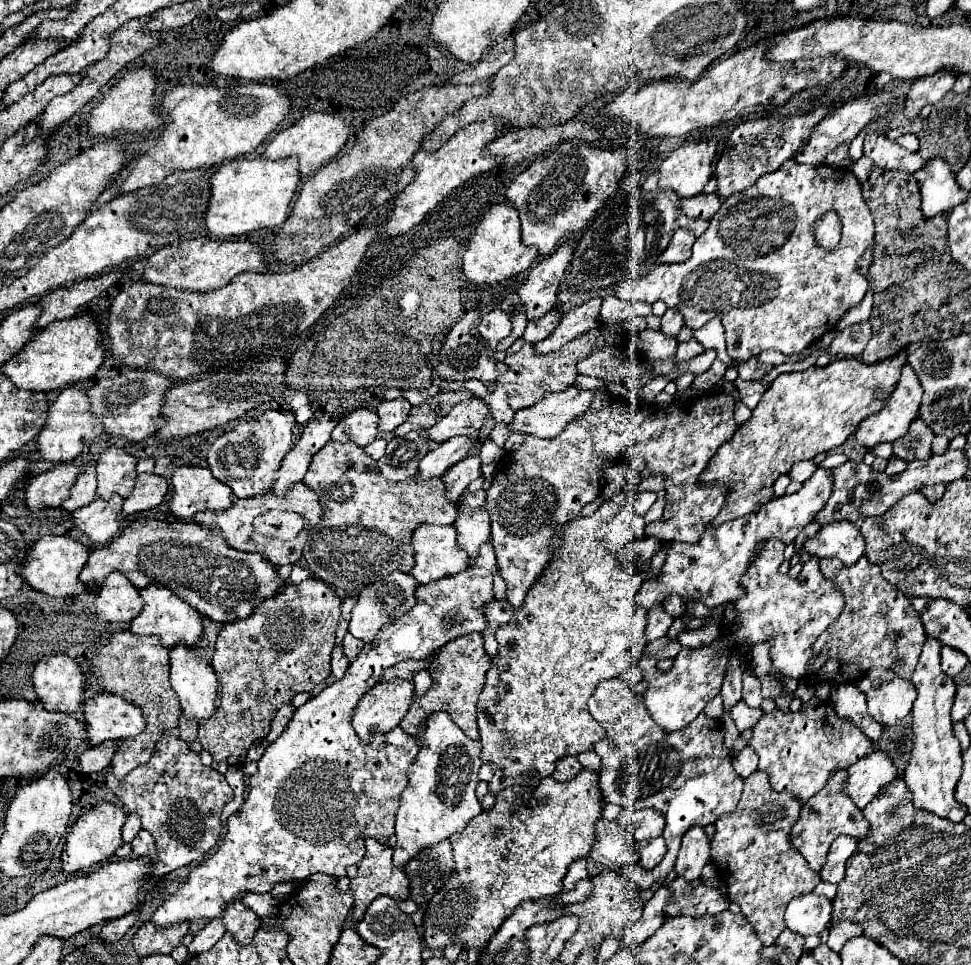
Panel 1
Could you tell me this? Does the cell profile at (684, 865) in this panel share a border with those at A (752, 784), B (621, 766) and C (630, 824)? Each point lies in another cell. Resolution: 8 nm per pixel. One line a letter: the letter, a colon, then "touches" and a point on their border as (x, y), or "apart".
A: touches (709, 852)
B: touches (680, 841)
C: apart

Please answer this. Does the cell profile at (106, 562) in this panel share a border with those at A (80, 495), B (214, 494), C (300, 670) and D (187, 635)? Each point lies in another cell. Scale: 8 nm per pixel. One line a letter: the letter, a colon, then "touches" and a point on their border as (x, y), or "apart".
A: apart
B: touches (182, 520)
C: touches (256, 606)
D: touches (176, 596)

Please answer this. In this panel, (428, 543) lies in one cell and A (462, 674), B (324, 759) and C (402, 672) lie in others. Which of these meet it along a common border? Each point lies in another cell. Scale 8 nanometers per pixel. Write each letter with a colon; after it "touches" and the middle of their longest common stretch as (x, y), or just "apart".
A: apart
B: touches (444, 577)
C: apart

